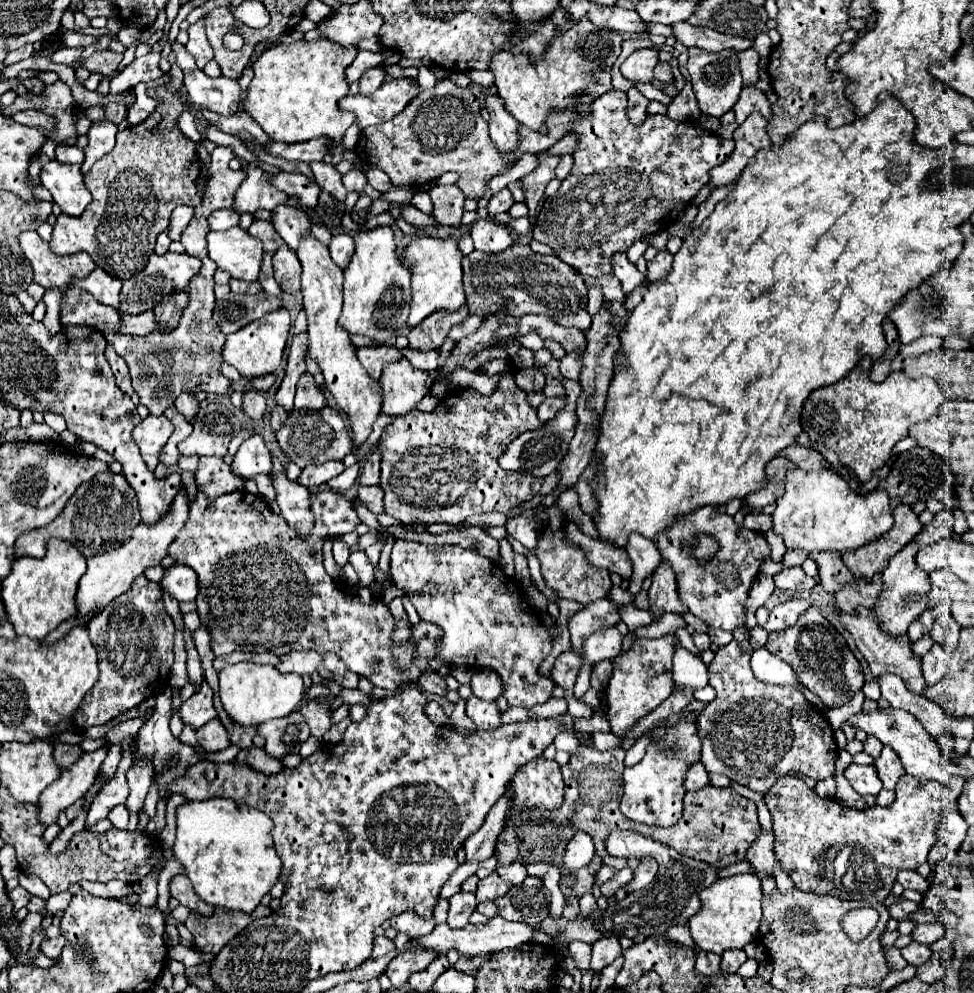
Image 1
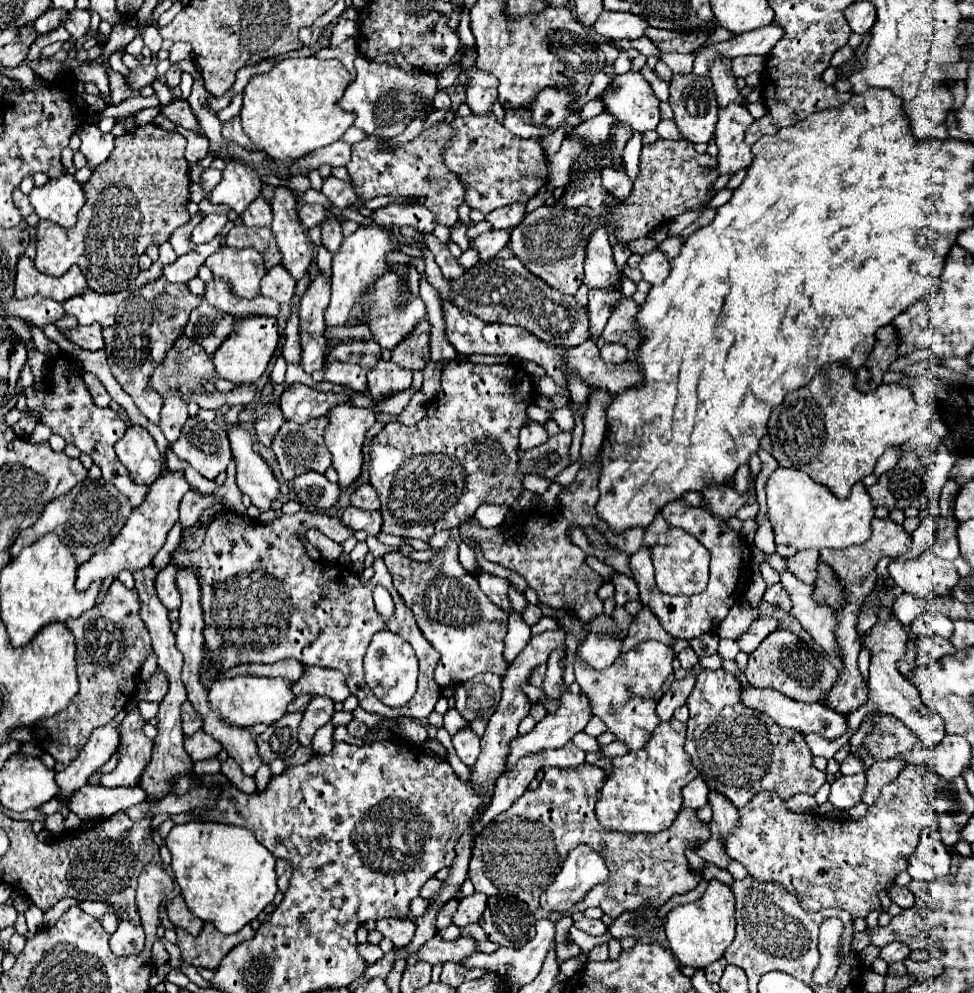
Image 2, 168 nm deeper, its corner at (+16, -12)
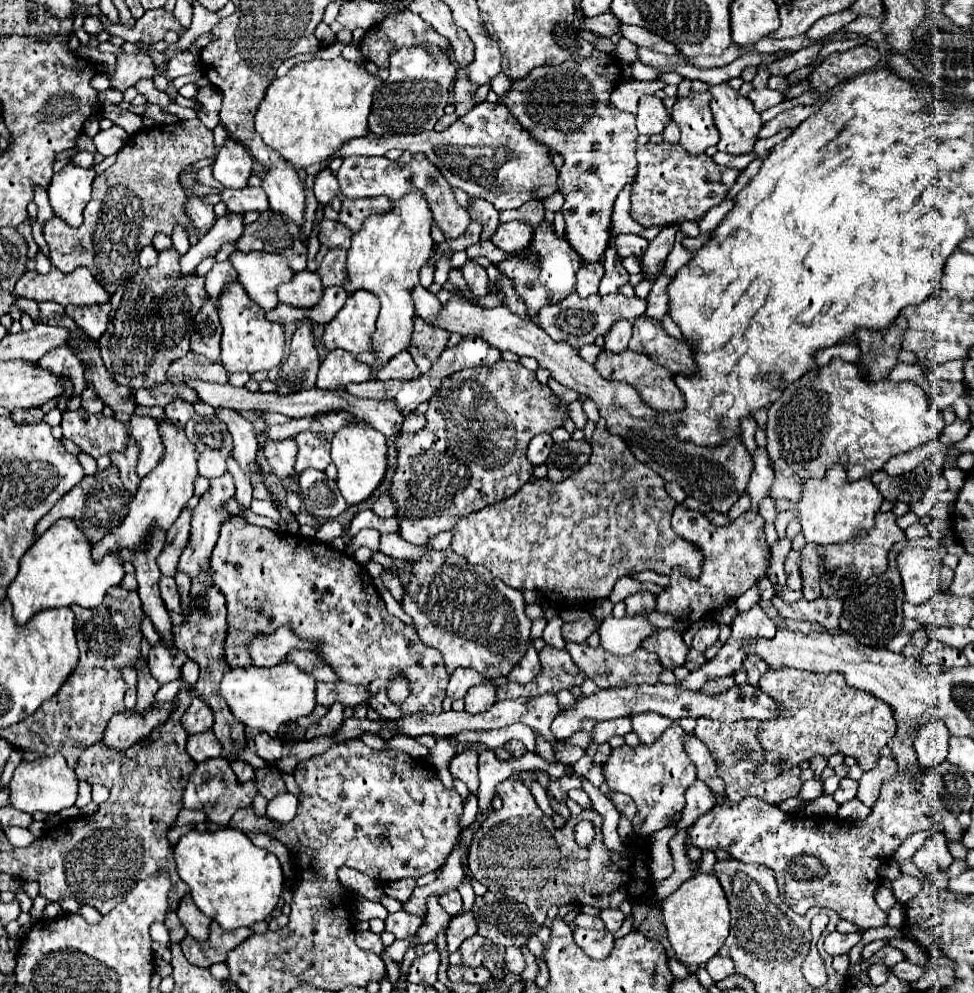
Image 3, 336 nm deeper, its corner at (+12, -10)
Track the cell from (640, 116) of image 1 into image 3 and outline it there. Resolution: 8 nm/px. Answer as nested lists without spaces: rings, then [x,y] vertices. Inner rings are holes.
[[[608,247],[606,249],[606,255],[604,255],[604,267],[606,267],[606,273],[604,273],[604,279],[600,283],[600,295],[608,295],[608,293],[616,293],[620,285],[628,283],[628,273],[626,269],[620,265],[620,257],[616,253],[614,247]]]

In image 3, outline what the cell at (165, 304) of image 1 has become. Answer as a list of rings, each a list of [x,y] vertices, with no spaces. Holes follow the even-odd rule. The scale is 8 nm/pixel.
[[[174,247],[162,251],[158,255],[158,263],[148,269],[140,269],[124,287],[118,287],[118,291],[112,295],[110,305],[112,305],[112,315],[108,319],[108,327],[104,335],[98,341],[104,365],[108,371],[114,375],[114,379],[120,385],[138,389],[138,387],[154,387],[158,383],[166,381],[166,371],[172,361],[184,357],[190,349],[190,327],[192,319],[208,299],[208,293],[204,289],[204,277],[198,273],[192,275],[180,275],[180,255]]]

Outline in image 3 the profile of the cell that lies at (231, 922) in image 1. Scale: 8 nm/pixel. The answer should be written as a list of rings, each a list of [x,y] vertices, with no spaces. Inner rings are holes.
[[[216,921],[210,925],[210,939],[204,943],[198,943],[194,937],[186,937],[182,941],[182,953],[192,965],[198,967],[210,967],[214,963],[226,961],[228,951],[238,947],[244,939],[248,939],[252,931],[248,927],[240,927],[236,931],[224,931]]]

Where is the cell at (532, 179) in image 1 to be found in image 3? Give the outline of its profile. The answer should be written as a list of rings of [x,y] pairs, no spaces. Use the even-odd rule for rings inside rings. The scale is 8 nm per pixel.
[[[480,103],[468,115],[460,117],[452,127],[442,133],[422,131],[416,135],[376,135],[352,139],[344,143],[336,157],[350,155],[384,155],[390,149],[422,153],[440,169],[444,179],[470,197],[480,197],[492,203],[498,211],[520,209],[526,201],[546,199],[558,191],[558,171],[548,159],[548,147],[538,143],[502,103]]]

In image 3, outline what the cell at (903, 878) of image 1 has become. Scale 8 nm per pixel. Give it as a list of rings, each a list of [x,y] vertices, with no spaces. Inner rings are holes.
[[[900,875],[896,881],[892,881],[892,889],[894,889],[894,897],[906,905],[910,899],[914,899],[920,889],[922,889],[922,883],[920,879],[916,877],[910,877],[910,875]]]

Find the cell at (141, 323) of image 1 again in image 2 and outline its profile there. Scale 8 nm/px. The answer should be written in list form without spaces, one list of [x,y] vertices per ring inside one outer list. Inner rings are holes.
[[[78,325],[74,331],[66,333],[66,337],[76,343],[78,347],[82,349],[90,349],[90,351],[96,351],[96,349],[104,349],[104,337],[102,337],[102,327],[100,325],[88,325],[88,327],[82,327]]]

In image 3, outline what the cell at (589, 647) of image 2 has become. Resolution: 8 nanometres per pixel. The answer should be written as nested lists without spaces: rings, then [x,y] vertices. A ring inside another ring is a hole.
[[[634,615],[634,617],[606,617],[600,625],[600,639],[602,639],[602,647],[608,653],[614,655],[628,655],[632,651],[636,651],[644,639],[648,639],[650,635],[654,635],[658,631],[658,627],[654,627],[648,619],[644,619],[642,615]]]

